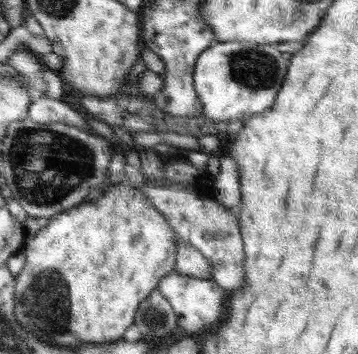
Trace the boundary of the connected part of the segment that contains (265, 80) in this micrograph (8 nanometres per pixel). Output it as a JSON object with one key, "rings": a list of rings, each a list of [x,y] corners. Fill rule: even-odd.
{"rings":[[[215,41],[197,58],[194,88],[202,103],[201,113],[213,121],[247,119],[267,111],[283,85],[290,59],[283,57],[278,44],[254,44],[248,41]]]}

